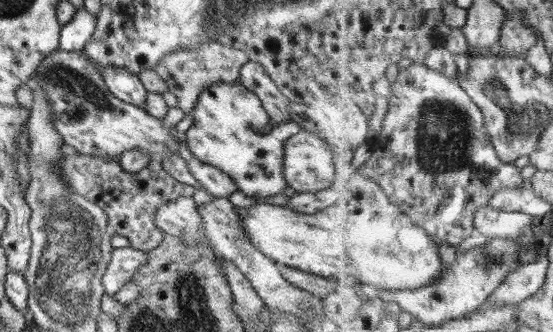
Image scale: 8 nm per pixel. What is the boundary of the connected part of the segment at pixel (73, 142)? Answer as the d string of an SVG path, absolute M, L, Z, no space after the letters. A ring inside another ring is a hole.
M83 50L53 51L40 60L31 78L38 90L42 90L46 106L50 106L50 126L60 134L63 144L80 154L117 159L125 150L138 149L145 150L149 160L160 163L165 154L177 154L178 143L185 141L175 128L168 130L160 119L152 118L142 108L114 98Z

